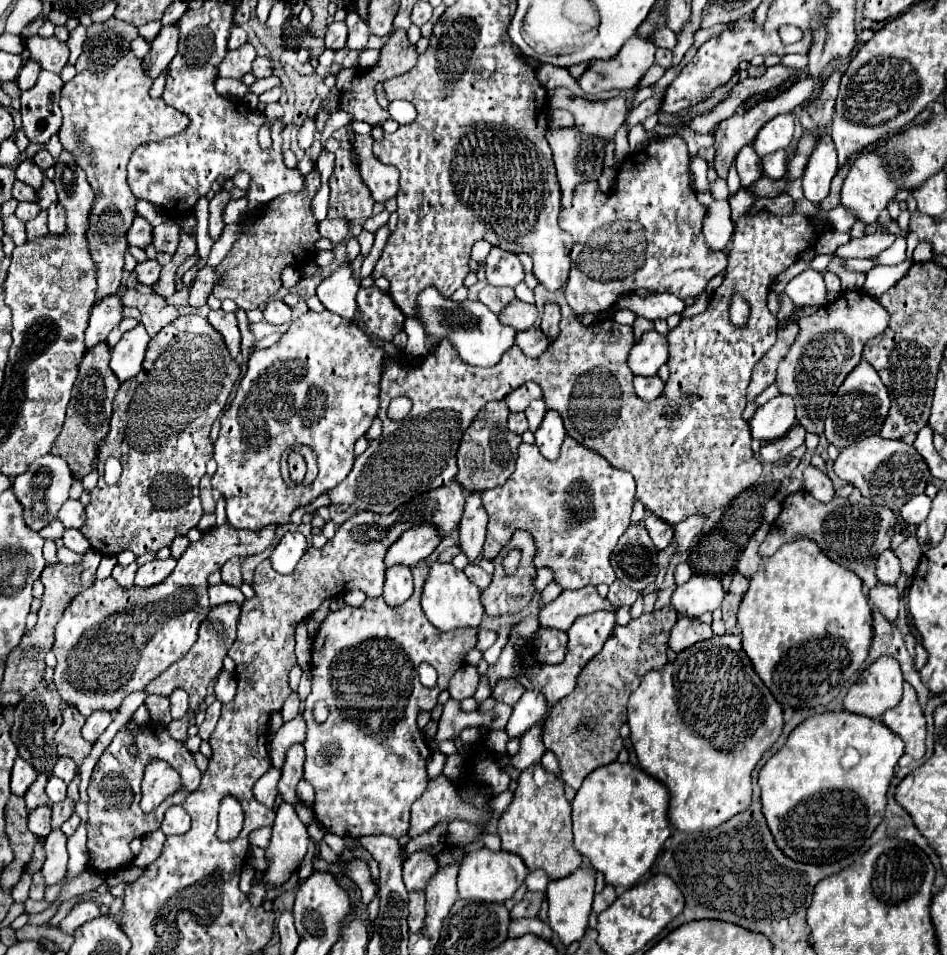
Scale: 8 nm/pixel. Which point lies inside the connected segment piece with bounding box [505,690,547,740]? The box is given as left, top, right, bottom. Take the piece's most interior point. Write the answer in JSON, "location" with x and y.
{"location":[531,707]}

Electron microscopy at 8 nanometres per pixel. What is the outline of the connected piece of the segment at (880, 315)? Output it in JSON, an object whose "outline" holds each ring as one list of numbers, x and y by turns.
{"outline":[[843,292,833,304,821,306,815,314,799,318,799,336,785,360,777,366,775,384,781,394,793,396,797,422,817,436,823,434,827,408,847,374,861,362,865,342,881,334,889,324,889,312,867,292]]}

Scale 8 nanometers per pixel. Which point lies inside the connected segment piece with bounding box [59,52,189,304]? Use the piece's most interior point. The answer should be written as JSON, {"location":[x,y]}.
{"location":[106,116]}

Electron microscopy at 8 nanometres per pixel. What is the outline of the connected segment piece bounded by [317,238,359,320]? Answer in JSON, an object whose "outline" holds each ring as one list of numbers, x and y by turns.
{"outline":[[351,238,347,242,345,264,341,264,331,276,323,278,321,284,317,286,317,298,321,300,321,304,327,310,331,310,347,320,351,320,357,312,355,296,357,296,359,284,355,282,353,270,351,270,351,260,355,260,357,256,359,256,359,244,355,238]]}

